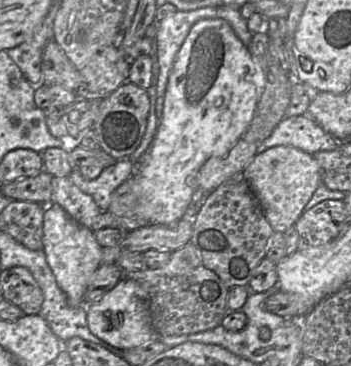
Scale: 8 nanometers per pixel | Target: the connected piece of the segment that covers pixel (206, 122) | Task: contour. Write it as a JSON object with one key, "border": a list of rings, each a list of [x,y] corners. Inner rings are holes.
{"border":[[[220,18],[201,19],[192,26],[172,66],[163,112],[152,143],[140,157],[132,175],[132,192],[137,199],[139,212],[150,225],[170,225],[187,216],[196,192],[195,175],[207,159],[226,155],[243,136],[253,118],[263,88],[261,67],[227,21]]]}

